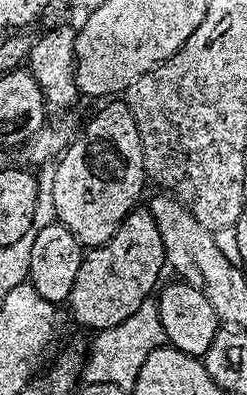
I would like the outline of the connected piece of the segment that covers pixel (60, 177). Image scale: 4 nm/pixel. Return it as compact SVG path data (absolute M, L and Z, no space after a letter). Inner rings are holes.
M105 103L61 154L53 173L56 220L67 226L85 247L107 243L128 213L138 208L141 188L147 182L141 136L128 105Z

